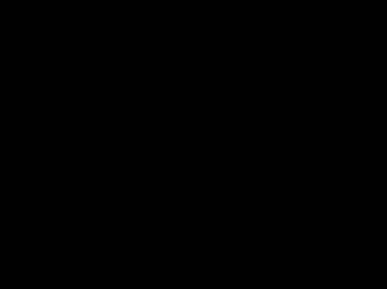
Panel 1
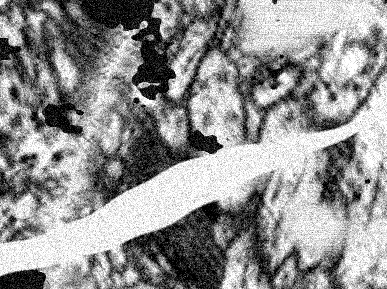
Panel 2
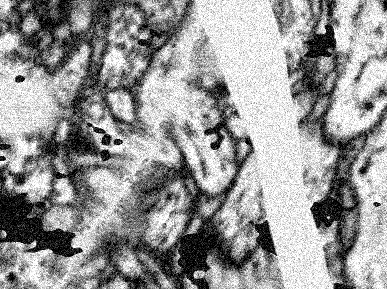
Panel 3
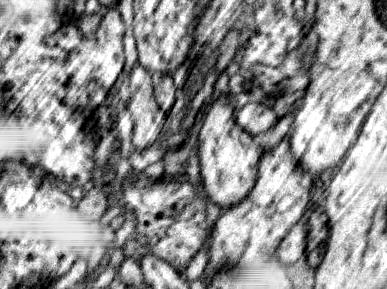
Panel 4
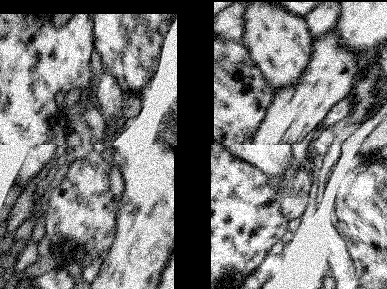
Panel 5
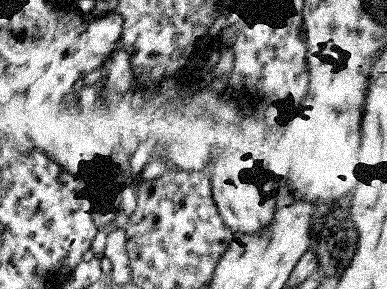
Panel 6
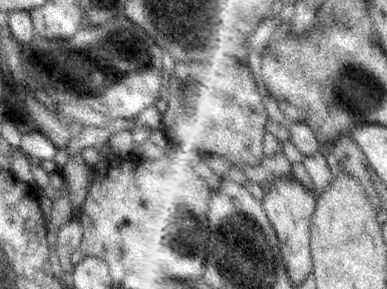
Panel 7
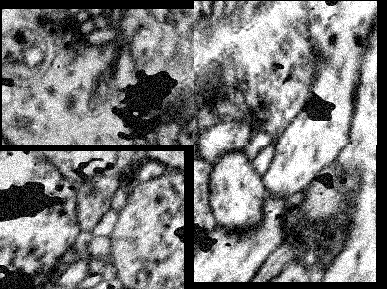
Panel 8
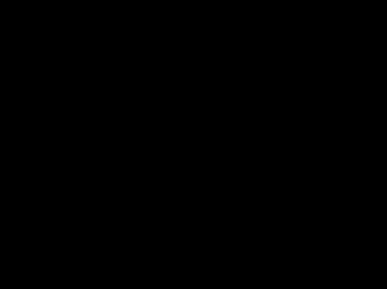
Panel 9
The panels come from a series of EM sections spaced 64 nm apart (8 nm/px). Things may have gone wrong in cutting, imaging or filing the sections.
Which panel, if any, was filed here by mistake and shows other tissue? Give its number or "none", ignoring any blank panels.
7

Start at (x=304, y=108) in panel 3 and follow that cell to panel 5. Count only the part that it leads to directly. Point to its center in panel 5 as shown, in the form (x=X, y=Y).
(x=56, y=284)

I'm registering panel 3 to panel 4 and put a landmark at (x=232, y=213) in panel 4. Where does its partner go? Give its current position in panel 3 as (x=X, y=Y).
(x=216, y=214)

